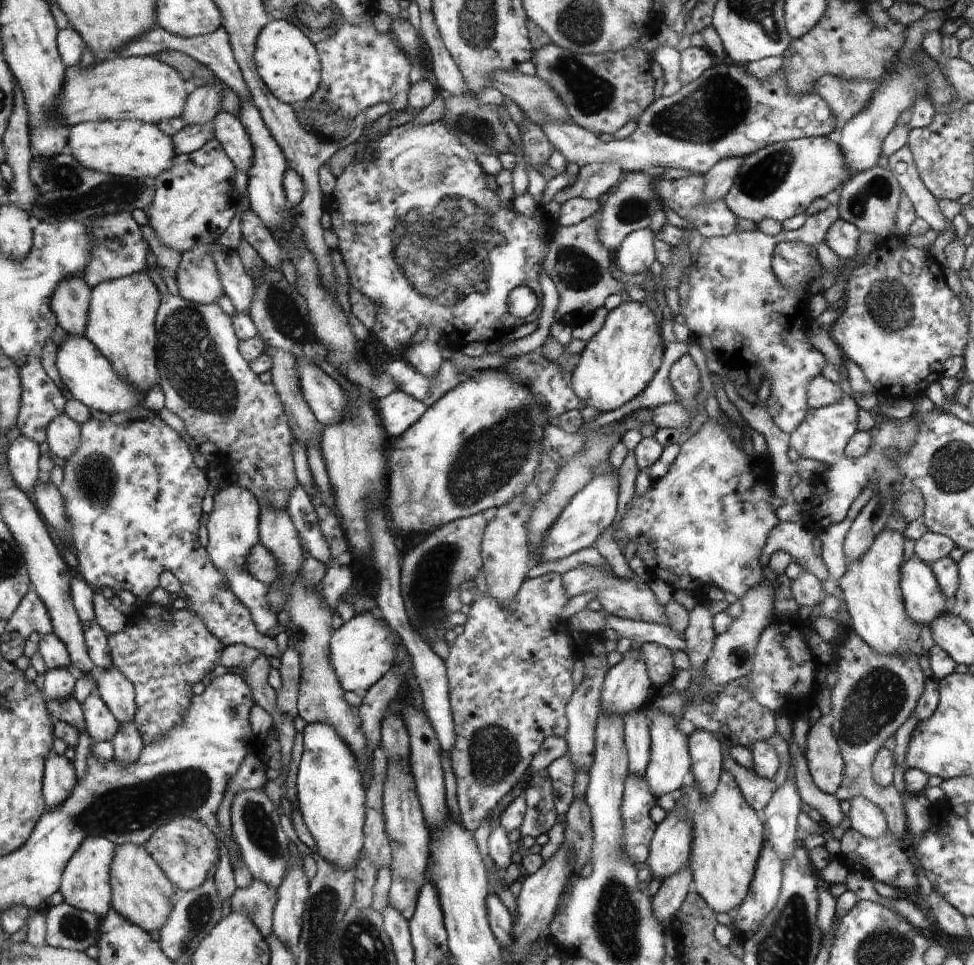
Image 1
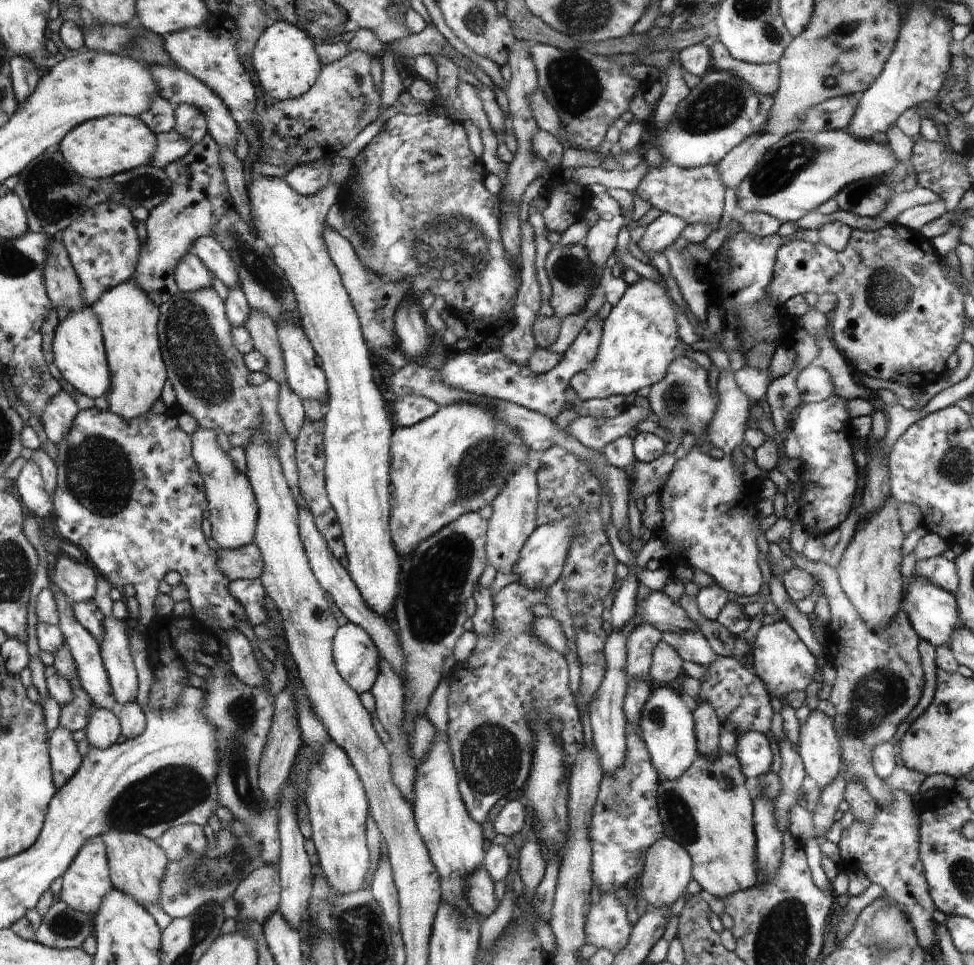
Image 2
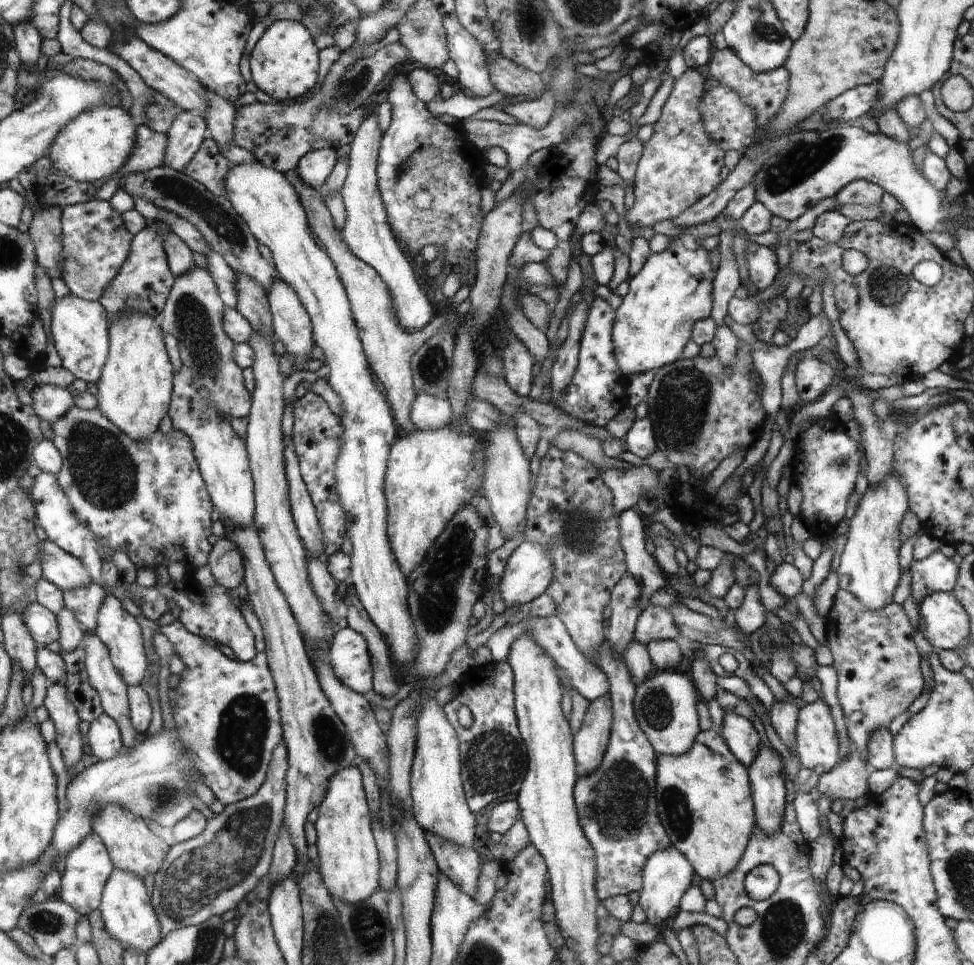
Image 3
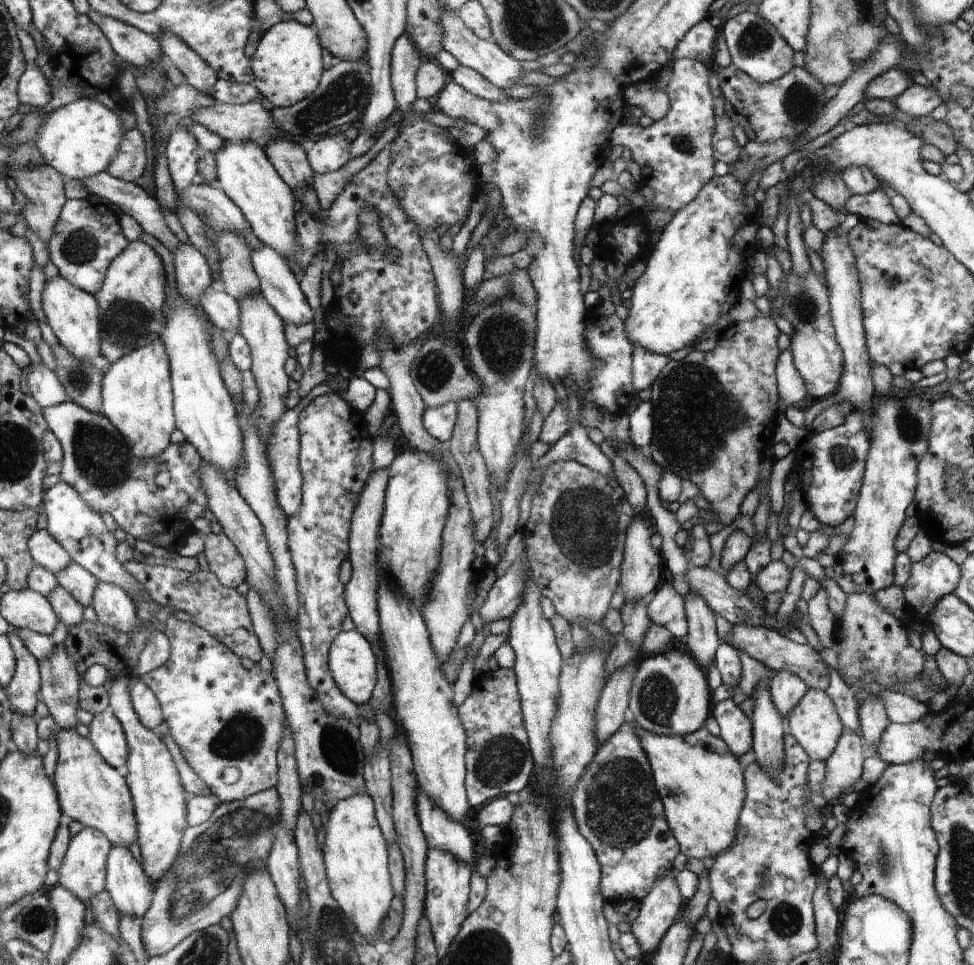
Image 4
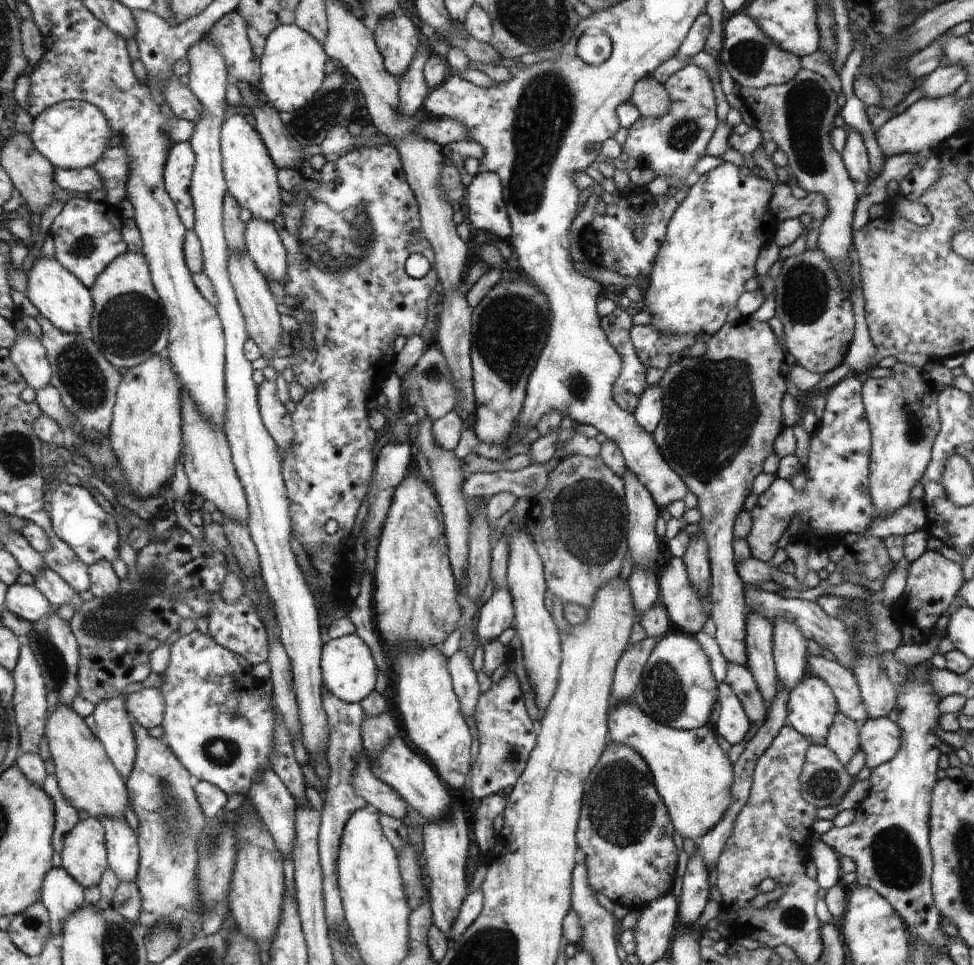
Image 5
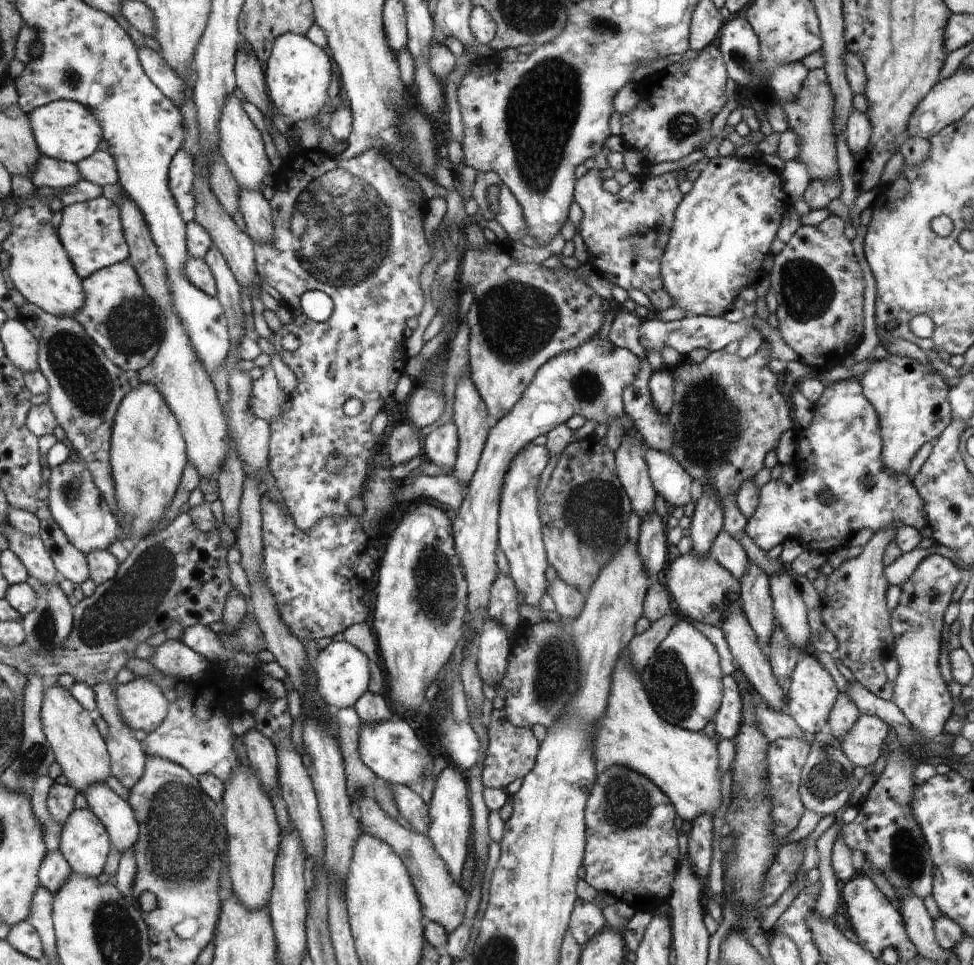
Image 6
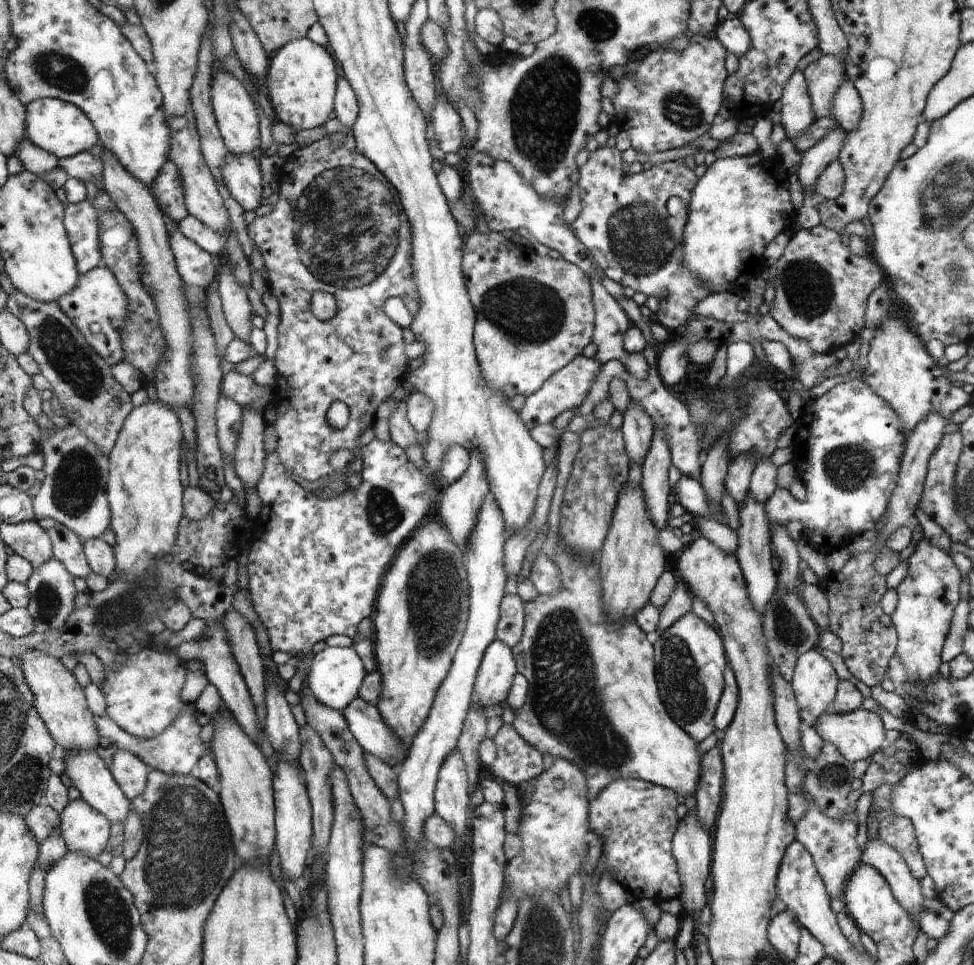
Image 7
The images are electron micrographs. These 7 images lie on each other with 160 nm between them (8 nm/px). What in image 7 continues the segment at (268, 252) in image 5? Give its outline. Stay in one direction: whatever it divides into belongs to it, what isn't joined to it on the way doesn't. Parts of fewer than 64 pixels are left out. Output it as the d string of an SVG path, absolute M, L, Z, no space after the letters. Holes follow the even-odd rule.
M228 154L222 166L222 180L232 198L244 211L262 206L263 186L261 166L250 154Z

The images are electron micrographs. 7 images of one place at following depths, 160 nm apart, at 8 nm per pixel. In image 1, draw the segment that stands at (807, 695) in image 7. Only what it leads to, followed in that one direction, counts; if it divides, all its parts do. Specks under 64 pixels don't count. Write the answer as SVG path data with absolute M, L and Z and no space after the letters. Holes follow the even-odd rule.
M820 721L811 725L804 752L814 784L822 792L834 795L842 784L846 766L832 729Z

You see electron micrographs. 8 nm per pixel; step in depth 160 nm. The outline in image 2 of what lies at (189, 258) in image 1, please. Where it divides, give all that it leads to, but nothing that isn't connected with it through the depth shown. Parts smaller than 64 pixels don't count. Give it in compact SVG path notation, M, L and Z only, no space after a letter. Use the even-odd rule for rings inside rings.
M190 250L180 258L176 267L176 284L180 292L194 292L198 289L212 287L212 274L203 260Z

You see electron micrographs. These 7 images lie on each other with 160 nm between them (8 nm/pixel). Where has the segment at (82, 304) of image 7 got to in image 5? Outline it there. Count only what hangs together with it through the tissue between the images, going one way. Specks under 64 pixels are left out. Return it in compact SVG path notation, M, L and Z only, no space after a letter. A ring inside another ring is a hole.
M128 250L120 255L98 276L90 291L94 298L94 315L87 335L116 368L134 368L169 344L167 312L142 253Z

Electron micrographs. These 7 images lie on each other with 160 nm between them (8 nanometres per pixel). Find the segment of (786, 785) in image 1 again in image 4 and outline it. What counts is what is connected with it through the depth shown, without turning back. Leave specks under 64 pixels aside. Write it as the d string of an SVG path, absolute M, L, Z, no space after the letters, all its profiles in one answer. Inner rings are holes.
M780 669L771 678L771 695L776 708L787 720L787 714L795 708L809 688L807 684L791 670Z

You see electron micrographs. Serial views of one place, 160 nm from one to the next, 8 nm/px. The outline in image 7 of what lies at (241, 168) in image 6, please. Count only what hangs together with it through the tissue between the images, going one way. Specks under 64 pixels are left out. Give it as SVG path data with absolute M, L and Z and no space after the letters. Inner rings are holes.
M218 70L212 78L211 102L215 120L227 154L250 154L258 149L258 120L256 106L250 100L246 88L226 70Z

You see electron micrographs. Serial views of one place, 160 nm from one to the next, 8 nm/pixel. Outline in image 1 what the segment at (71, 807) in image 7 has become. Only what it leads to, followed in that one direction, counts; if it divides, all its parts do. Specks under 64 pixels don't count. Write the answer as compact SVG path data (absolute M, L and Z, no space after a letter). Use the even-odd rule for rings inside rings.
M90 835L84 839L79 850L71 856L71 860L62 876L62 886L59 891L62 893L63 902L72 905L74 908L95 914L106 916L110 911L113 902L111 888L111 864L114 862L116 845L107 838Z

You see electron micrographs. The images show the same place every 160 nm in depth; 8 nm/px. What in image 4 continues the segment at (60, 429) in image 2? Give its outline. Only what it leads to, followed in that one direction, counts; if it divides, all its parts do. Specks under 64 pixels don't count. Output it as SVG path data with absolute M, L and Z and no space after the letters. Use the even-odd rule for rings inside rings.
M41 361L40 364L31 363L29 366L30 372L26 376L26 382L31 395L35 396L41 408L51 407L68 400L56 373L45 363Z

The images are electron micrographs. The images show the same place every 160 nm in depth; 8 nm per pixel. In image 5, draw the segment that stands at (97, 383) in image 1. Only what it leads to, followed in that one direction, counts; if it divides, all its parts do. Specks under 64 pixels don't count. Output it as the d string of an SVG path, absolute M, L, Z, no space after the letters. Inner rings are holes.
M40 255L27 273L25 296L36 306L40 315L45 316L56 328L65 333L88 334L89 324L94 315L94 298L90 289L74 273L60 264L56 257Z

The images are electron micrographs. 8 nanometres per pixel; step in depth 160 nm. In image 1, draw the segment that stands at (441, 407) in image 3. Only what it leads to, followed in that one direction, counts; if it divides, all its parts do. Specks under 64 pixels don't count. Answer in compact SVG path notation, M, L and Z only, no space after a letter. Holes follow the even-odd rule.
M400 390L378 399L377 403L390 438L406 433L428 411L428 404Z

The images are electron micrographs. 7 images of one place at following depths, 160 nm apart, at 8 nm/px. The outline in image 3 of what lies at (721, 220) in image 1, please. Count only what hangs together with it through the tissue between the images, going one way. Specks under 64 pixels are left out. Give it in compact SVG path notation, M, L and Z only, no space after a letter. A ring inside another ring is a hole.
M687 68L687 70L678 77L673 84L672 92L668 95L666 104L662 107L660 118L654 123L654 133L651 138L643 144L644 150L642 151L640 160L637 162L637 169L635 172L636 178L636 187L635 187L635 202L634 206L630 210L627 211L626 218L630 228L637 224L638 227L641 226L649 226L652 227L656 222L660 220L677 218L682 215L684 211L687 210L688 206L692 206L699 202L703 196L710 195L712 191L715 190L716 187L720 184L720 170L722 170L722 166L724 166L724 149L717 145L712 139L708 132L705 131L704 120L701 119L701 103L704 100L704 76L698 72L698 70L692 70L692 68Z

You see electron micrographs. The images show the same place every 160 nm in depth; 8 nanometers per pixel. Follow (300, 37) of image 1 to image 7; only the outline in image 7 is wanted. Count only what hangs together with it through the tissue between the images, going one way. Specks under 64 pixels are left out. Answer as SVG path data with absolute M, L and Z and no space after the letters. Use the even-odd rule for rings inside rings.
M305 37L280 48L276 56L270 58L266 76L269 101L278 120L290 126L294 133L322 126L335 108L336 80L336 64L322 45Z

